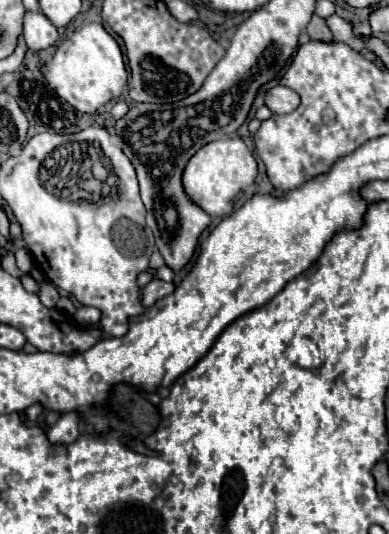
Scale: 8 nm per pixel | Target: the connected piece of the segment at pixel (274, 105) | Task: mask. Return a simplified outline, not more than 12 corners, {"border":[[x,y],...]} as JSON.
{"border":[[269,89],[265,105],[273,113],[291,113],[301,103],[293,89]]}

